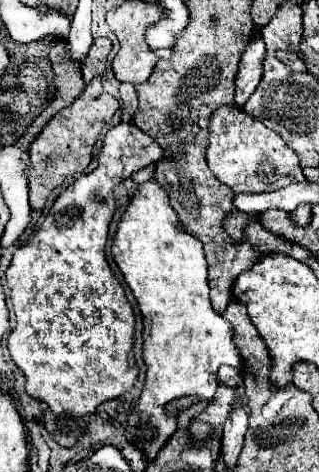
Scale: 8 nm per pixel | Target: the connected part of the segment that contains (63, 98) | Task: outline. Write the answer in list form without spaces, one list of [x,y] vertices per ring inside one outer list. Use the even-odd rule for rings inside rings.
[[[55,42],[55,46],[51,48],[51,62],[53,62],[53,70],[55,70],[55,84],[57,84],[57,92],[53,102],[37,116],[37,120],[27,128],[27,132],[17,140],[19,148],[29,148],[31,138],[35,138],[43,126],[49,122],[49,118],[53,114],[57,114],[61,108],[67,108],[85,88],[83,76],[81,76],[81,64],[69,60],[69,48],[67,42]]]

